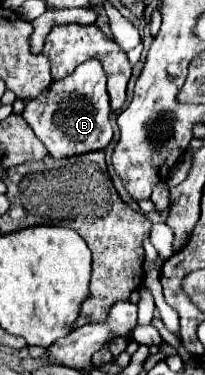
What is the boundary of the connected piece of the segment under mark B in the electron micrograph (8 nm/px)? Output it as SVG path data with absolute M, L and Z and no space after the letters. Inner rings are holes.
M89 59L81 63L69 77L53 81L33 103L25 105L23 117L43 141L47 151L61 159L69 155L79 155L87 151L101 151L113 139L113 129L109 125L109 95L107 95L107 75L99 61Z

